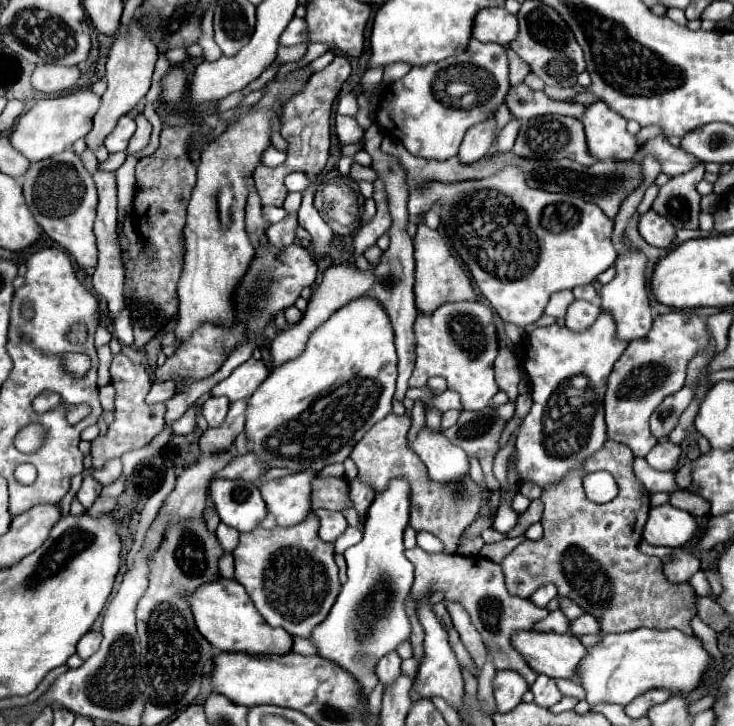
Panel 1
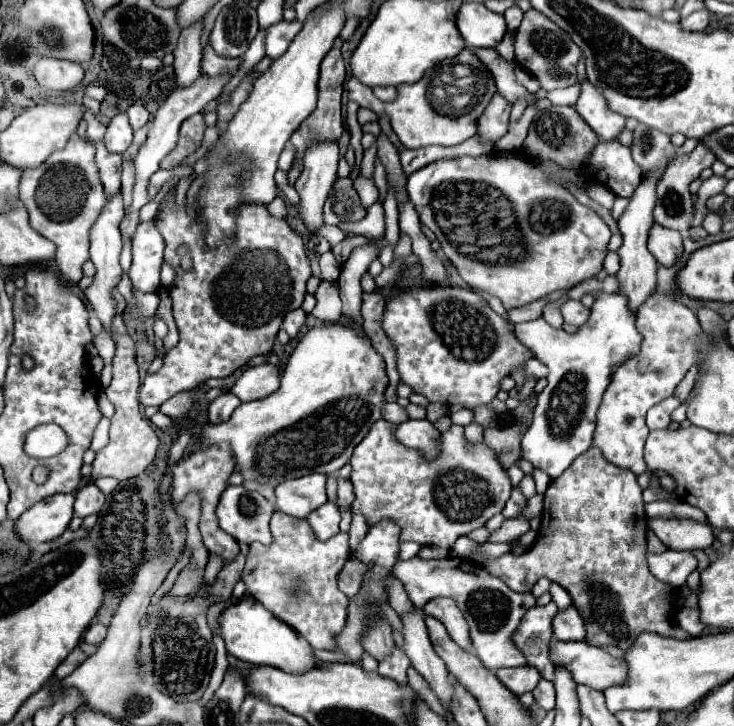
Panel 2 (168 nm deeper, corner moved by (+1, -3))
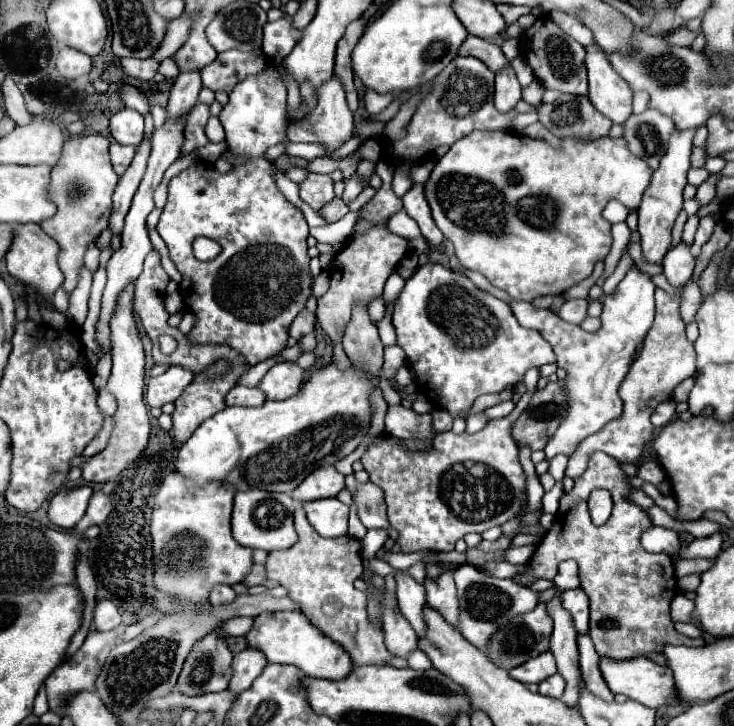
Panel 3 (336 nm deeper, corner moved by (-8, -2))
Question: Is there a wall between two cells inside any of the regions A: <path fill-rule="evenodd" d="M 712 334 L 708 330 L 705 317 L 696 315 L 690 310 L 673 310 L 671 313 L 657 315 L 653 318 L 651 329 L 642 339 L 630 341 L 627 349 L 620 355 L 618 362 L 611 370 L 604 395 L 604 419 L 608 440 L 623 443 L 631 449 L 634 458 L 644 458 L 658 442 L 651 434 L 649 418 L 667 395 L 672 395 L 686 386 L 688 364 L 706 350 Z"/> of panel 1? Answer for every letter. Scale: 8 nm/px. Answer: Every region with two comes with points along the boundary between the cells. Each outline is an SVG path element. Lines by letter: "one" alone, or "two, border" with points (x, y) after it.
A: one

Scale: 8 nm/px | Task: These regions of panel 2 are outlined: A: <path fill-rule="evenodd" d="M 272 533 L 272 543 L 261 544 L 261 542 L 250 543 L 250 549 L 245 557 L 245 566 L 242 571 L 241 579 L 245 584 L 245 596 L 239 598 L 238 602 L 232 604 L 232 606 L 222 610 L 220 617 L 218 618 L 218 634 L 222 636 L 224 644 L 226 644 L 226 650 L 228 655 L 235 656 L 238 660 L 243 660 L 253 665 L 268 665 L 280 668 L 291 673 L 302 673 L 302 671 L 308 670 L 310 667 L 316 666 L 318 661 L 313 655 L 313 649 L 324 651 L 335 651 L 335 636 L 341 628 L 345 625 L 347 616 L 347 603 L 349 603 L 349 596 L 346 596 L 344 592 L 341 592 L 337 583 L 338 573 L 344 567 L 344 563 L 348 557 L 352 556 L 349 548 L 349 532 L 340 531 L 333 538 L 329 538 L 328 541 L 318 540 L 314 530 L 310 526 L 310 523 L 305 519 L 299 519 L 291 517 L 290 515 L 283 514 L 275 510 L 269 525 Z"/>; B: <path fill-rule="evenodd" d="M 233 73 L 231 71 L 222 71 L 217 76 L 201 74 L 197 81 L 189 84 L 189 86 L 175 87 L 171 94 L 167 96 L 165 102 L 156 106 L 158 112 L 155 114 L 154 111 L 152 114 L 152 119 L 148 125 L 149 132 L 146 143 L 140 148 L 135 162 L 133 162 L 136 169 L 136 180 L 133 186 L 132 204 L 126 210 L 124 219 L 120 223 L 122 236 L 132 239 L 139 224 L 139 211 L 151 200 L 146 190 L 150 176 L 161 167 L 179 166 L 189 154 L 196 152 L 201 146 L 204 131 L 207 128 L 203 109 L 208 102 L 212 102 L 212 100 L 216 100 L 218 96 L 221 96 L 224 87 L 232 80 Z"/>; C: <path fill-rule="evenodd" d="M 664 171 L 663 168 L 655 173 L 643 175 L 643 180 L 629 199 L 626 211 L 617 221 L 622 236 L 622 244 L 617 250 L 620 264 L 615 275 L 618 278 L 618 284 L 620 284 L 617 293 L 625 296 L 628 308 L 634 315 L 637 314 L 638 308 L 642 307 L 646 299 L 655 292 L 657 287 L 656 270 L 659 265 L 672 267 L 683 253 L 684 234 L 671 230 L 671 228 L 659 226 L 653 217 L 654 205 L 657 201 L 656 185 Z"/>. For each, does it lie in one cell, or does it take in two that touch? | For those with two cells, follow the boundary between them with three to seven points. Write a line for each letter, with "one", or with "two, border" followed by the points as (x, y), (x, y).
A: two, border (245, 595), (248, 594), (254, 597), (265, 609), (299, 633), (313, 648)
B: two, border (202, 113), (194, 113), (179, 126), (175, 145), (159, 162), (161, 166)
C: two, border (655, 223), (647, 233), (646, 247), (659, 264)

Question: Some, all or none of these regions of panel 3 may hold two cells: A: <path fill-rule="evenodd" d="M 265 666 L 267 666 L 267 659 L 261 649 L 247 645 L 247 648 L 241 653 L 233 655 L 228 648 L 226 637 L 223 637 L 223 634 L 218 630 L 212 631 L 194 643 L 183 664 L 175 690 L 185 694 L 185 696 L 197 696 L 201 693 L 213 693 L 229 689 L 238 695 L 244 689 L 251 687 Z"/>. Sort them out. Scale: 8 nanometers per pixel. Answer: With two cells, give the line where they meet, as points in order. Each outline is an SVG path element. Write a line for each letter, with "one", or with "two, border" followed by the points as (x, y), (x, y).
A: two, border (234, 655), (231, 659), (232, 676), (228, 688)

